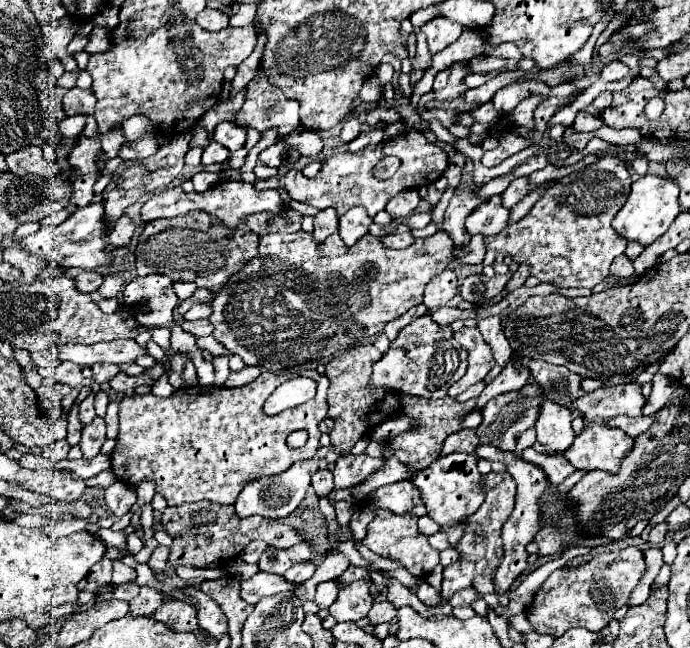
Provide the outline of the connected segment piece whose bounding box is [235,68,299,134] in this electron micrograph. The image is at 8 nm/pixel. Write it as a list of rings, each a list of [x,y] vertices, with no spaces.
[[[263,70],[247,84],[245,102],[235,114],[237,126],[251,126],[259,132],[277,128],[279,134],[291,134],[299,126],[299,102],[287,100],[281,90],[271,86]]]

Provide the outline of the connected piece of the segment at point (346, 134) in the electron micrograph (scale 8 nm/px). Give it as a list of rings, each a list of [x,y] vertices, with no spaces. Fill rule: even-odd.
[[[357,118],[347,120],[345,126],[343,126],[343,130],[341,130],[341,140],[343,140],[343,142],[355,140],[355,138],[361,134],[361,126],[363,126],[363,124],[361,124]]]

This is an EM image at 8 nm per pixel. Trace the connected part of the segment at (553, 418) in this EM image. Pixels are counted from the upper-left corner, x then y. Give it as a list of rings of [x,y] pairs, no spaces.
[[[549,400],[543,404],[535,430],[537,440],[545,446],[545,454],[563,454],[573,444],[575,432],[571,428],[571,420],[571,412],[565,406],[555,406]]]

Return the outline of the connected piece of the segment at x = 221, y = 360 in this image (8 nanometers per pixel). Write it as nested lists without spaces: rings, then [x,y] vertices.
[[[217,356],[213,358],[213,366],[215,366],[215,386],[225,386],[227,378],[229,378],[229,358],[227,356]]]

